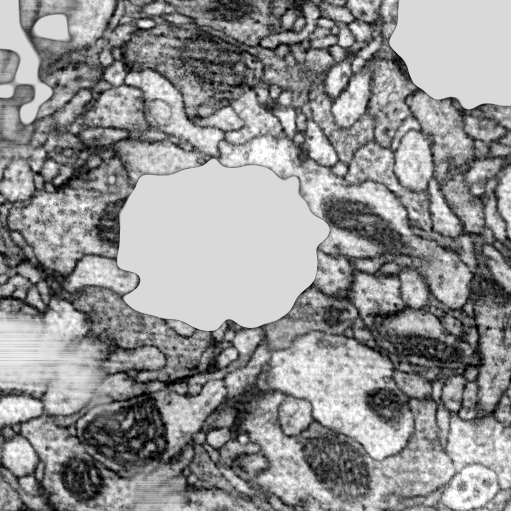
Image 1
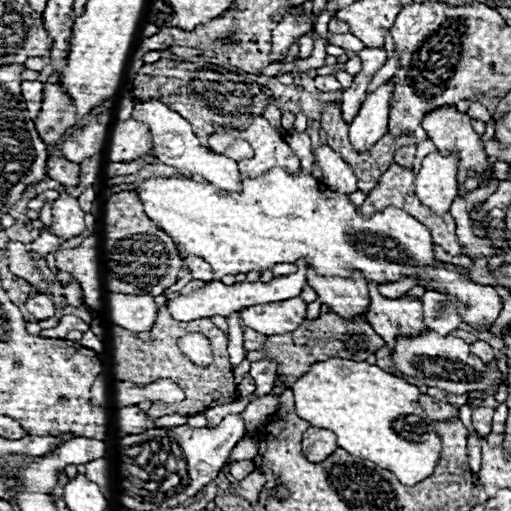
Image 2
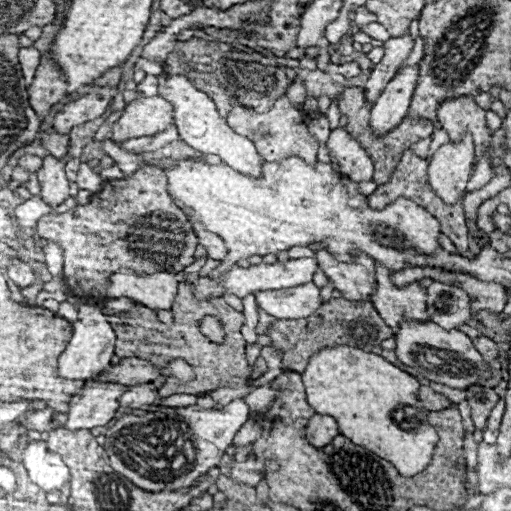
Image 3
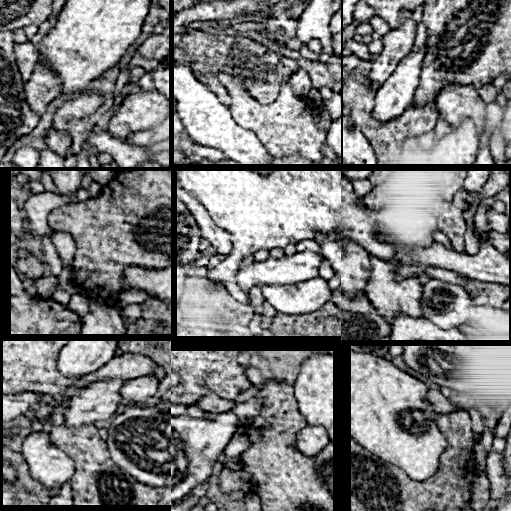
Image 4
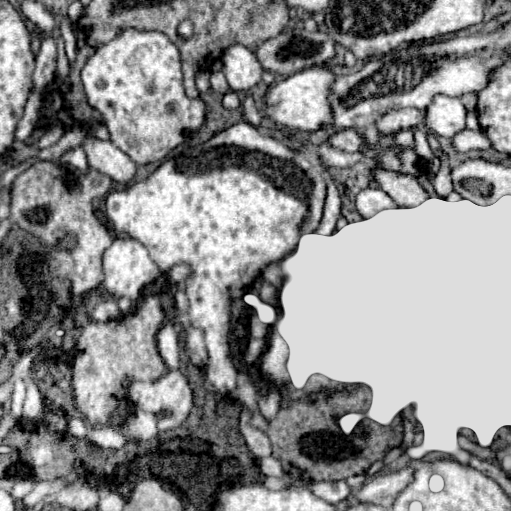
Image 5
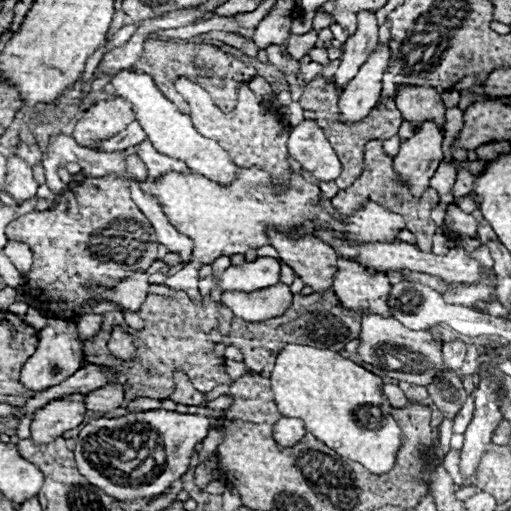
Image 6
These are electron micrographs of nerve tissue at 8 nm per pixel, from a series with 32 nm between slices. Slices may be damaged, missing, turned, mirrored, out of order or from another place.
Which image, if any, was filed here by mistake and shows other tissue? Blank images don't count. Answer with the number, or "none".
5

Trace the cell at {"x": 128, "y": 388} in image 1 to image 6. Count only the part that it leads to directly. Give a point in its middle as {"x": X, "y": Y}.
{"x": 105, "y": 399}

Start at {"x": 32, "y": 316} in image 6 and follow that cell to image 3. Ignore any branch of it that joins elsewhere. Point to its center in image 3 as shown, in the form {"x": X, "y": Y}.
{"x": 67, "y": 311}

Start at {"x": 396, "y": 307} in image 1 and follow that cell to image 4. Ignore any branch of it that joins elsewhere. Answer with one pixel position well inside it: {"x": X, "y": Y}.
{"x": 389, "y": 297}

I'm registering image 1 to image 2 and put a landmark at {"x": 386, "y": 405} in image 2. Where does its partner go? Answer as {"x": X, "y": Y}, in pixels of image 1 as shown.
{"x": 360, "y": 378}

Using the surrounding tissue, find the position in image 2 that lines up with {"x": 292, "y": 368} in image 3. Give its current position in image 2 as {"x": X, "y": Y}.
{"x": 282, "y": 383}

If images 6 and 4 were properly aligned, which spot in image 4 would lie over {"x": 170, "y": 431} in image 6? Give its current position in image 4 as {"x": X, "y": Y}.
{"x": 193, "y": 438}

